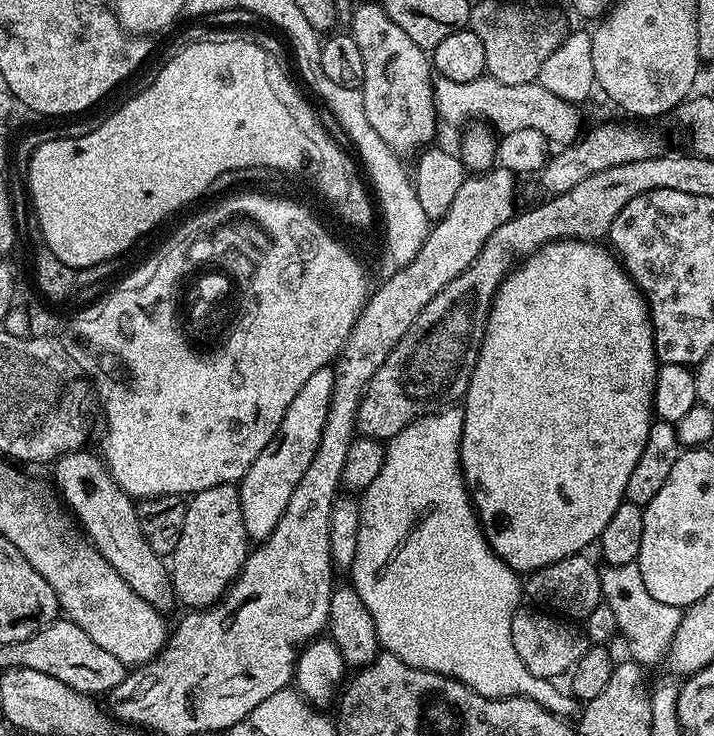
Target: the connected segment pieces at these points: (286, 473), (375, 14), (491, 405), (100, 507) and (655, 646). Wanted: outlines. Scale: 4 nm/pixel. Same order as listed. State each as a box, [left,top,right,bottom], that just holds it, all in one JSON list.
[[239,368,334,542],[350,3,438,154],[460,240,657,574],[51,450,178,614],[600,564,682,666]]

